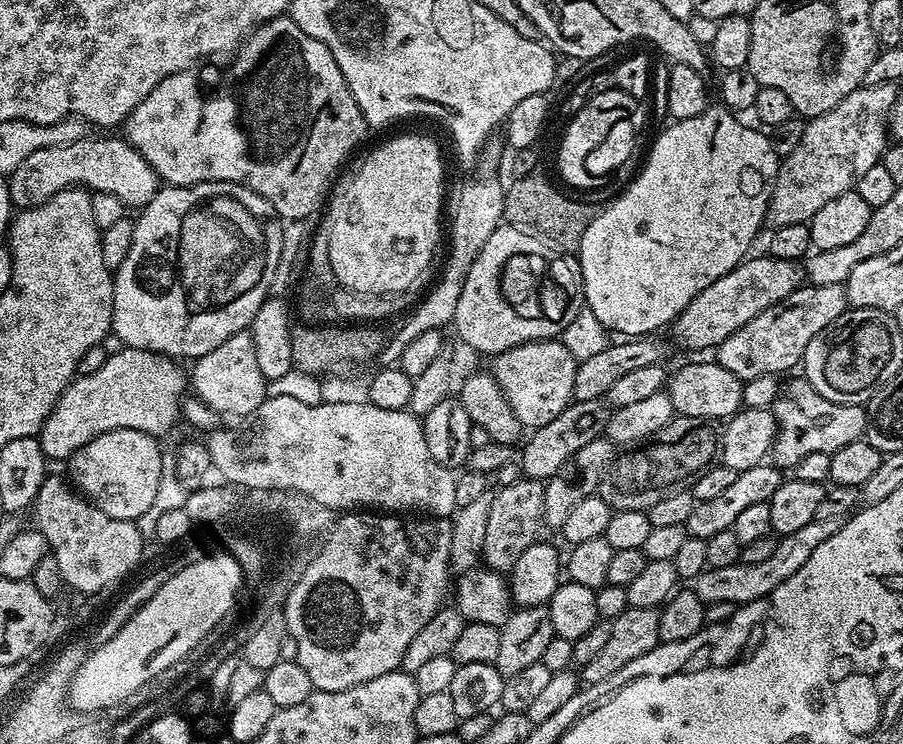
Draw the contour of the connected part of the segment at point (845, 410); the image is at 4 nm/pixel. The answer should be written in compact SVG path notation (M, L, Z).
M803 378L785 383L770 410L776 416L776 441L772 443L770 460L781 470L795 469L806 454L830 454L842 450L842 446L861 439L868 431L865 405L830 402L830 398L822 398L822 394Z

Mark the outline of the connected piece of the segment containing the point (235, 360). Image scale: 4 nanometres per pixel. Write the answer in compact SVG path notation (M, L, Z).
M251 331L235 332L233 336L226 338L226 342L222 342L222 346L210 350L210 354L199 357L193 364L196 365L193 366L192 372L190 368L190 388L198 399L206 402L206 406L210 406L215 412L225 417L245 416L248 418L260 409L260 403L266 398L266 391L264 392L266 381L262 370L258 370L258 354L254 354Z

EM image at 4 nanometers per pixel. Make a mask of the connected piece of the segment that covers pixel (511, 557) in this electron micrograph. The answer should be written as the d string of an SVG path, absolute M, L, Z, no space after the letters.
M522 476L518 482L511 483L510 486L499 487L491 497L481 559L485 567L508 574L523 551L537 539L538 528L541 528L543 523L544 484L539 480Z

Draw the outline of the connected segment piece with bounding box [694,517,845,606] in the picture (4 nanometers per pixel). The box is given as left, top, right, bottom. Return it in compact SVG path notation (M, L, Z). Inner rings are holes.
M845 517L814 519L808 525L802 526L802 530L794 530L794 534L779 537L774 546L774 554L770 554L770 558L766 558L763 562L708 568L702 575L696 577L694 590L698 594L698 598L702 598L705 605L708 606L712 606L712 604L739 606L754 602L758 598L770 594L770 590L782 586L782 582L786 582L786 578L791 578L809 560L810 554L814 554L814 550L824 547L826 538L830 538L830 534L838 534L838 530L842 530L844 522Z

